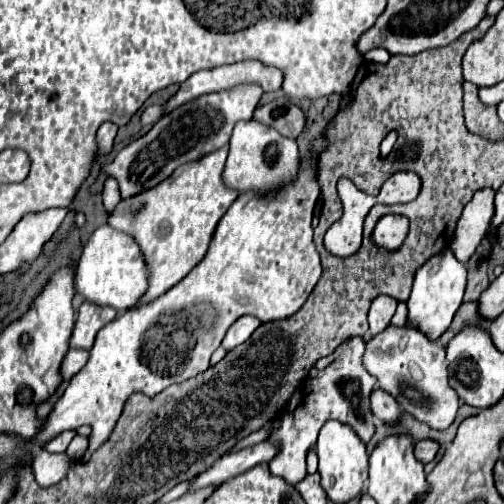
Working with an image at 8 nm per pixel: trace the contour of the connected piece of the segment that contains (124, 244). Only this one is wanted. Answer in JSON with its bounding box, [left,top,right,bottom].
[75,225,147,311]

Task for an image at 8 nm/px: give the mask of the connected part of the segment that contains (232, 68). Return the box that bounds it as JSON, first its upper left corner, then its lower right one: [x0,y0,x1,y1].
[163,61,283,115]

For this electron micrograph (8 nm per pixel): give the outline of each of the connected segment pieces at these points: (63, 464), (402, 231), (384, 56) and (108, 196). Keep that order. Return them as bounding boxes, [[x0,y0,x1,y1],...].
[[31,447,79,487],[373,215,409,249],[364,48,391,64],[103,177,121,211]]

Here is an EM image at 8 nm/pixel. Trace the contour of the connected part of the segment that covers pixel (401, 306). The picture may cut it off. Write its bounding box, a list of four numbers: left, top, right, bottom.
[390,302,407,327]

